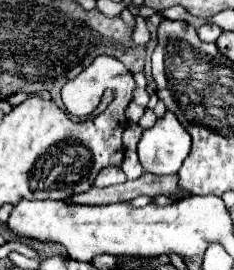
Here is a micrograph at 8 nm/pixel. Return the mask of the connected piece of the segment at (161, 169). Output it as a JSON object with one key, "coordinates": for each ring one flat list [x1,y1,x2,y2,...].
{"coordinates":[[166,110,162,118,144,130,138,142,138,158,146,172,166,176,176,174,190,154,190,134,174,112]]}

